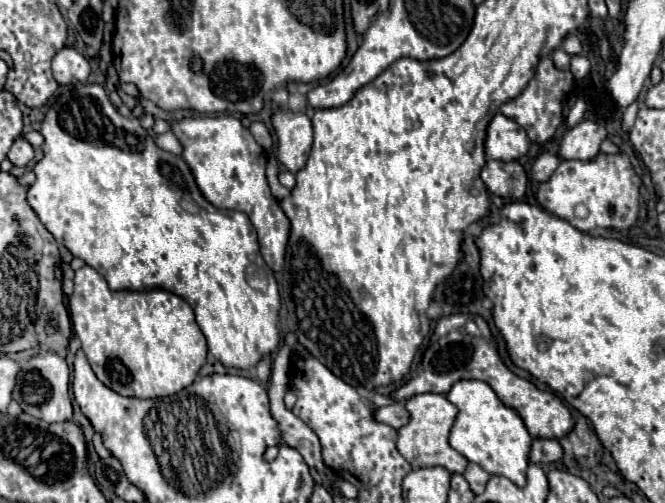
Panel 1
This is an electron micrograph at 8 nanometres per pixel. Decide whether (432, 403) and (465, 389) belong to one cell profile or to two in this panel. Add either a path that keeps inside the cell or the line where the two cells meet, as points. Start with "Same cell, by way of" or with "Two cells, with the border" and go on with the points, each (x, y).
Two cells, with the border (446, 395), (446, 398), (459, 410), (456, 421), (451, 429), (449, 437), (450, 446), (466, 456), (469, 463)

